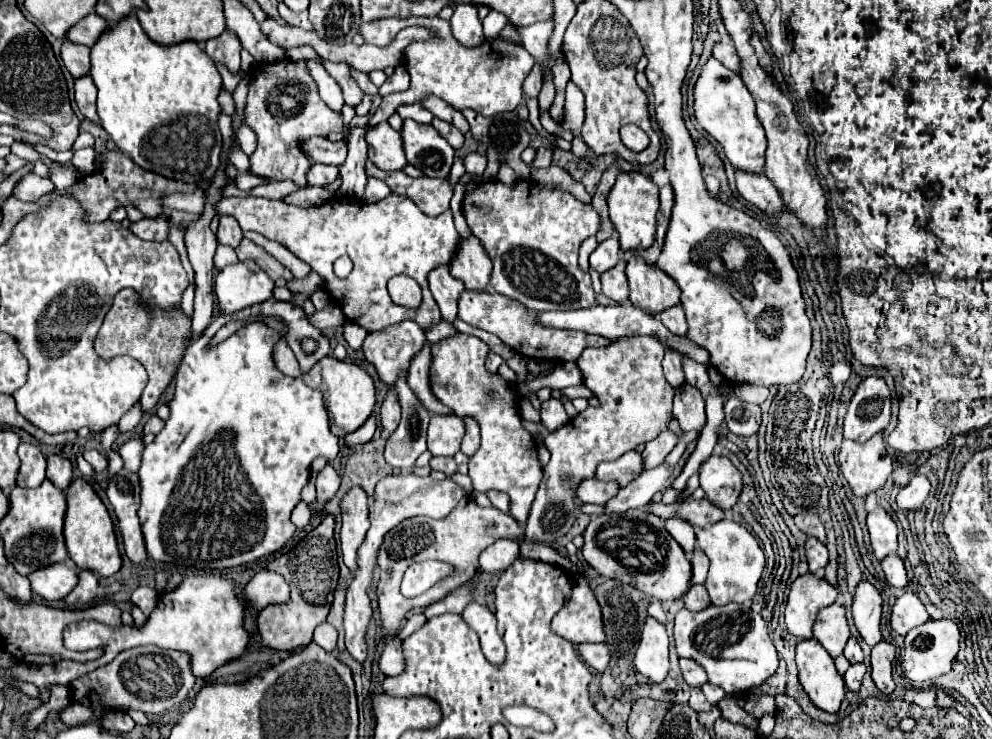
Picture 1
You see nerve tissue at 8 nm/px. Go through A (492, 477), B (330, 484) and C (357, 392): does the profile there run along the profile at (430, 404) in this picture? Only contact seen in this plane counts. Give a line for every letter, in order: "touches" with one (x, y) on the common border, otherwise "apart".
A: touches (430, 384)
B: apart
C: apart

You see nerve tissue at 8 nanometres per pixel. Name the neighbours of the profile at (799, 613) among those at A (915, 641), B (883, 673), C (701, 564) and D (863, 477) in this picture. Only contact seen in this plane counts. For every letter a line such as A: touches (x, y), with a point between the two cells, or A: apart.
A: apart
B: apart
C: apart
D: apart

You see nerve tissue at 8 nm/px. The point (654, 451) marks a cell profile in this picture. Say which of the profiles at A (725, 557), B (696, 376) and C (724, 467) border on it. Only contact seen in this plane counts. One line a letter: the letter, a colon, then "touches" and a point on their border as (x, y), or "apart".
A: apart
B: apart
C: apart

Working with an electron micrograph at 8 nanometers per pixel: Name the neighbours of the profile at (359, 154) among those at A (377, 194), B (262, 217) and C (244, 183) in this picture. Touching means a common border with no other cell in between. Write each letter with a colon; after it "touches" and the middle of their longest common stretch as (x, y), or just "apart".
A: touches (364, 187)
B: touches (349, 198)
C: apart

